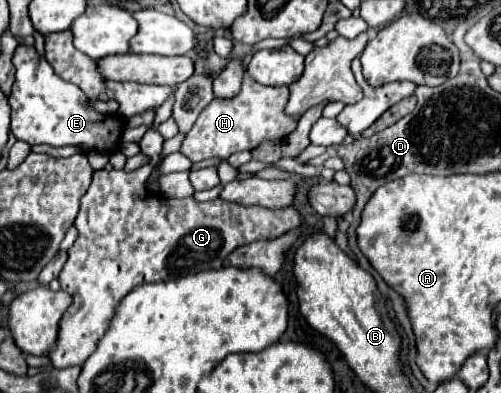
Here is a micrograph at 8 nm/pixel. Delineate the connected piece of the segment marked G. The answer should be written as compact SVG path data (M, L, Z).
M112 169L112 171L94 171L94 179L92 179L92 183L90 183L90 187L88 187L88 191L86 191L86 195L80 199L80 211L78 211L78 217L76 217L76 229L78 229L78 239L76 239L76 243L68 249L68 261L66 261L66 265L64 265L64 269L62 269L62 273L60 273L60 285L62 285L62 289L66 289L72 297L74 297L74 301L72 301L72 305L70 305L70 309L64 313L64 317L62 317L62 321L60 321L60 333L58 333L58 345L56 345L56 349L52 351L52 353L48 353L48 357L52 359L52 365L54 367L58 367L58 369L62 369L62 367L72 367L72 365L82 365L86 359L88 359L88 355L92 355L94 353L94 347L98 345L98 339L102 339L102 335L104 335L104 331L110 327L110 319L112 319L112 315L114 315L114 311L116 311L116 307L118 307L118 303L134 289L134 287L138 287L138 285L142 285L142 283L158 283L158 281L168 281L168 279L178 279L178 277L182 277L182 275L188 275L188 273L198 273L198 271L204 271L204 269L216 269L216 267L222 267L222 263L226 261L226 255L230 255L234 249L238 249L238 247L242 247L242 245L248 245L248 243L252 243L252 241L258 241L258 239L274 239L274 237L278 237L278 235L282 235L282 233L286 233L286 231L290 231L290 229L294 229L294 227L298 227L300 223L302 223L302 217L300 217L300 211L294 207L294 205L290 205L290 207L284 207L284 209L268 209L268 207L258 207L258 205L240 205L240 203L226 203L224 199L214 199L214 201L206 201L206 203L198 203L194 197L184 197L184 199L172 199L172 197L164 197L162 193L152 193L152 191L148 191L146 189L146 184L144 189L138 189L136 187L136 171L132 171L132 173L126 173L126 171L116 171L116 169Z

